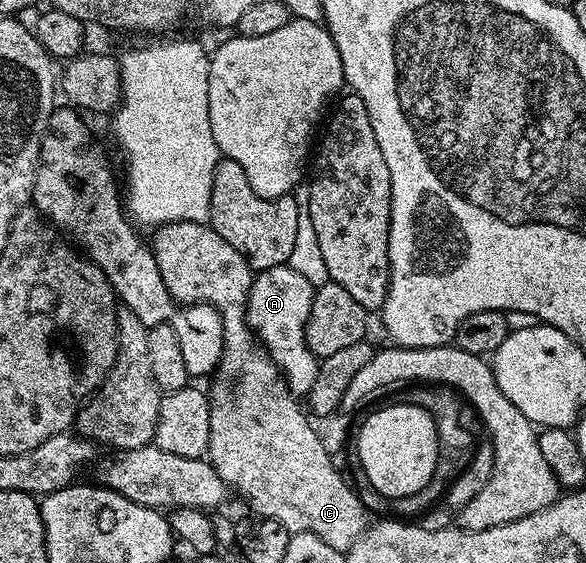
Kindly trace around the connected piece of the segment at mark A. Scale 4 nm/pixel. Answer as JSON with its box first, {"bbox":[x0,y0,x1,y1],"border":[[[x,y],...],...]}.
{"bbox":[248,266,320,398],"border":[[[281,266],[257,271],[248,295],[248,325],[287,380],[289,392],[300,398],[307,397],[320,369],[318,358],[306,346],[304,337],[313,291],[313,284],[306,282],[302,274],[293,268]]]}

